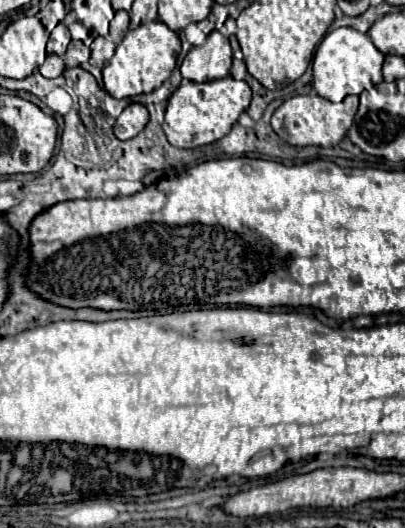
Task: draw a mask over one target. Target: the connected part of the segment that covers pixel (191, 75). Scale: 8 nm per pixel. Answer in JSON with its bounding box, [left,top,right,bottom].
[181,30,231,82]

